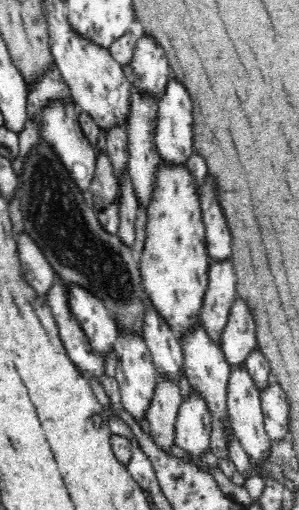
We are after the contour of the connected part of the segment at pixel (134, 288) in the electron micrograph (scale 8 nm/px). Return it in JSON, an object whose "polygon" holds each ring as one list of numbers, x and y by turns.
{"polygon":[[42,134,39,136,38,143,25,156,22,173,19,176,22,185,18,187,16,192,23,213,23,231,32,237,44,252,60,281,82,286,83,289,91,291,108,307,119,335,132,334,132,336,138,336,138,338,142,337,144,317,146,317,147,310,147,294,142,286,139,255,134,251,134,248,124,245,117,235,104,231,97,212,85,201,84,191,76,185,76,182,70,176,70,172,68,172,68,168,60,160,58,152,48,144,48,140]]}

